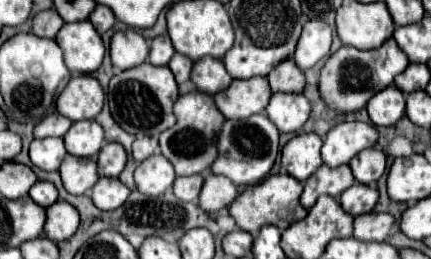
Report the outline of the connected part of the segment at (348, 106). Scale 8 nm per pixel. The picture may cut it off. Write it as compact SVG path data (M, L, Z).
M388 38L380 48L374 50L358 50L354 46L342 46L338 52L334 52L326 64L320 70L318 78L318 90L326 106L334 106L336 110L346 112L356 112L368 104L368 100L390 86L394 82L394 76L406 70L408 66L406 54L398 48L394 38Z

